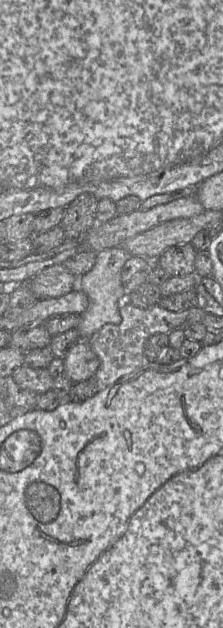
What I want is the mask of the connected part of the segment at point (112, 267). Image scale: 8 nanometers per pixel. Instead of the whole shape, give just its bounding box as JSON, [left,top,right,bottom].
[76,246,131,341]

